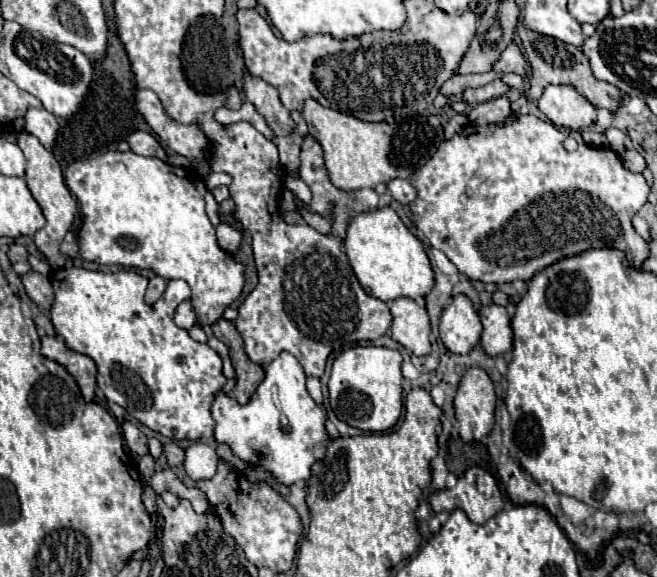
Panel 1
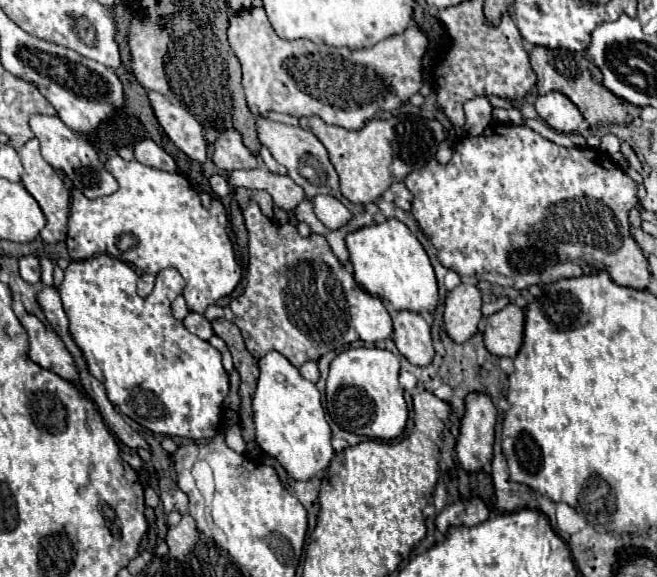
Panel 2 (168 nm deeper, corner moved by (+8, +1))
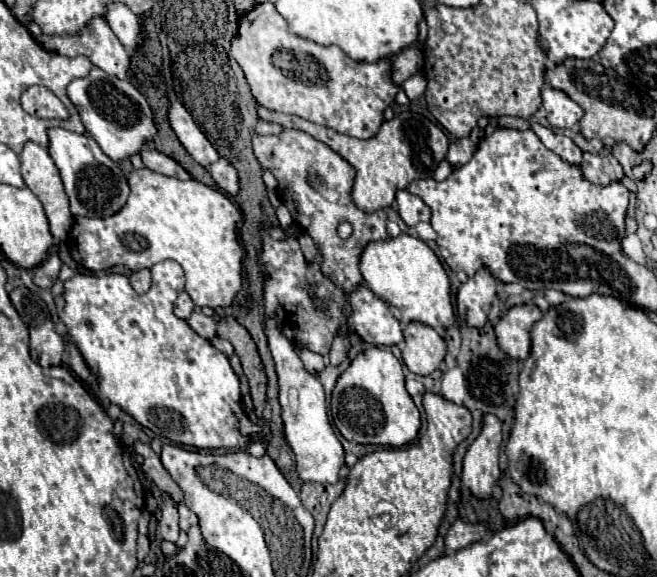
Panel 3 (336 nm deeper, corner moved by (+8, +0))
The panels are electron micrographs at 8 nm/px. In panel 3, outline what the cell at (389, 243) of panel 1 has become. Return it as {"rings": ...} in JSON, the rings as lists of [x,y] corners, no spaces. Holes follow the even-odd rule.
{"rings":[[[401,233],[389,241],[369,243],[359,267],[369,289],[381,301],[389,303],[391,313],[400,323],[419,321],[433,329],[449,329],[455,325],[449,277],[425,241]]]}

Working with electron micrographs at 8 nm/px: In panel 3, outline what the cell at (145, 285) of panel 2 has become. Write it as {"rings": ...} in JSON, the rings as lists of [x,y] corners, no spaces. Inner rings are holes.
{"rings":[[[141,269],[141,271],[133,271],[129,275],[129,283],[131,287],[137,291],[137,293],[145,293],[151,285],[151,275],[149,275],[149,269]]]}

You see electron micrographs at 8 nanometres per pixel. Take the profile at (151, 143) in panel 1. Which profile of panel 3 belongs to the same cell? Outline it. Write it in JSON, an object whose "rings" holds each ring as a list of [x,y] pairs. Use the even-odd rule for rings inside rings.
{"rings":[[[143,151],[141,159],[145,163],[147,169],[159,173],[159,175],[167,175],[167,177],[175,177],[175,179],[191,179],[191,175],[171,157],[159,153],[159,151]]]}

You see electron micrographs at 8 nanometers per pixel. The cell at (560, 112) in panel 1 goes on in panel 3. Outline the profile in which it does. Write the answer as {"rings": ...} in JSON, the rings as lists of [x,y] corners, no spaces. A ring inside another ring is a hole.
{"rings":[[[549,83],[541,89],[541,99],[547,111],[547,121],[553,127],[567,129],[573,127],[583,117],[583,109],[567,93],[553,89]]]}

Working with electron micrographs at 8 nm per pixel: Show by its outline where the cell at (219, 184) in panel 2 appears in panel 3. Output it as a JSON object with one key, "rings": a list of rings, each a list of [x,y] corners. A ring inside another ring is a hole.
{"rings":[[[219,159],[209,167],[211,177],[215,179],[215,183],[229,195],[237,195],[239,191],[239,177],[237,177],[237,169],[227,161],[227,159]]]}

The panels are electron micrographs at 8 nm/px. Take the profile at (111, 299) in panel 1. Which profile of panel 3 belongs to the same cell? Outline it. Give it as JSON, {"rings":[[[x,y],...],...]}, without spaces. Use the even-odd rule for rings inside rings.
{"rings":[[[167,259],[151,267],[151,289],[137,295],[125,275],[95,275],[77,273],[65,281],[65,309],[61,321],[67,327],[69,339],[83,355],[89,371],[95,377],[95,391],[129,413],[137,423],[151,429],[159,437],[167,437],[177,445],[195,449],[247,449],[251,443],[269,443],[271,433],[255,425],[241,407],[239,377],[229,365],[229,359],[215,349],[207,339],[199,337],[187,321],[177,319],[173,303],[185,287],[185,275],[177,261]]]}

